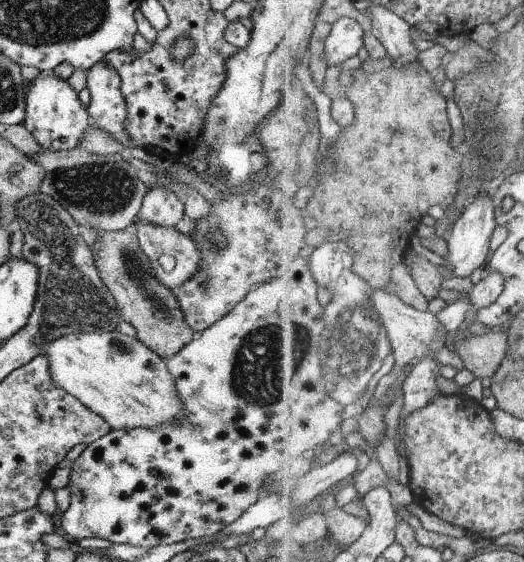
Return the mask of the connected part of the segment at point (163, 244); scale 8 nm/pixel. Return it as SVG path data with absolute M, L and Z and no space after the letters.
M138 223L132 231L136 236L136 241L138 241L138 249L148 259L150 271L152 271L154 279L158 281L158 285L164 285L168 291L175 291L176 287L180 287L181 283L188 281L198 271L200 251L196 249L192 239L182 235L176 228L156 227L156 225Z

